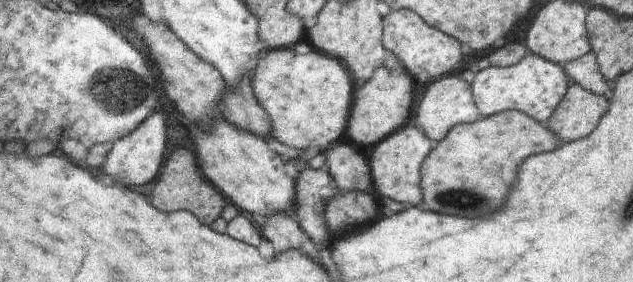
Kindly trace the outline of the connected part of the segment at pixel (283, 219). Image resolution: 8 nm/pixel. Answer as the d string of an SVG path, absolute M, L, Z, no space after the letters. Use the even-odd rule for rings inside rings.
M273 213L264 225L266 228L262 230L263 238L271 242L276 254L284 253L287 249L301 249L319 265L325 263L323 259L327 259L326 251L320 249L305 235L292 214Z

